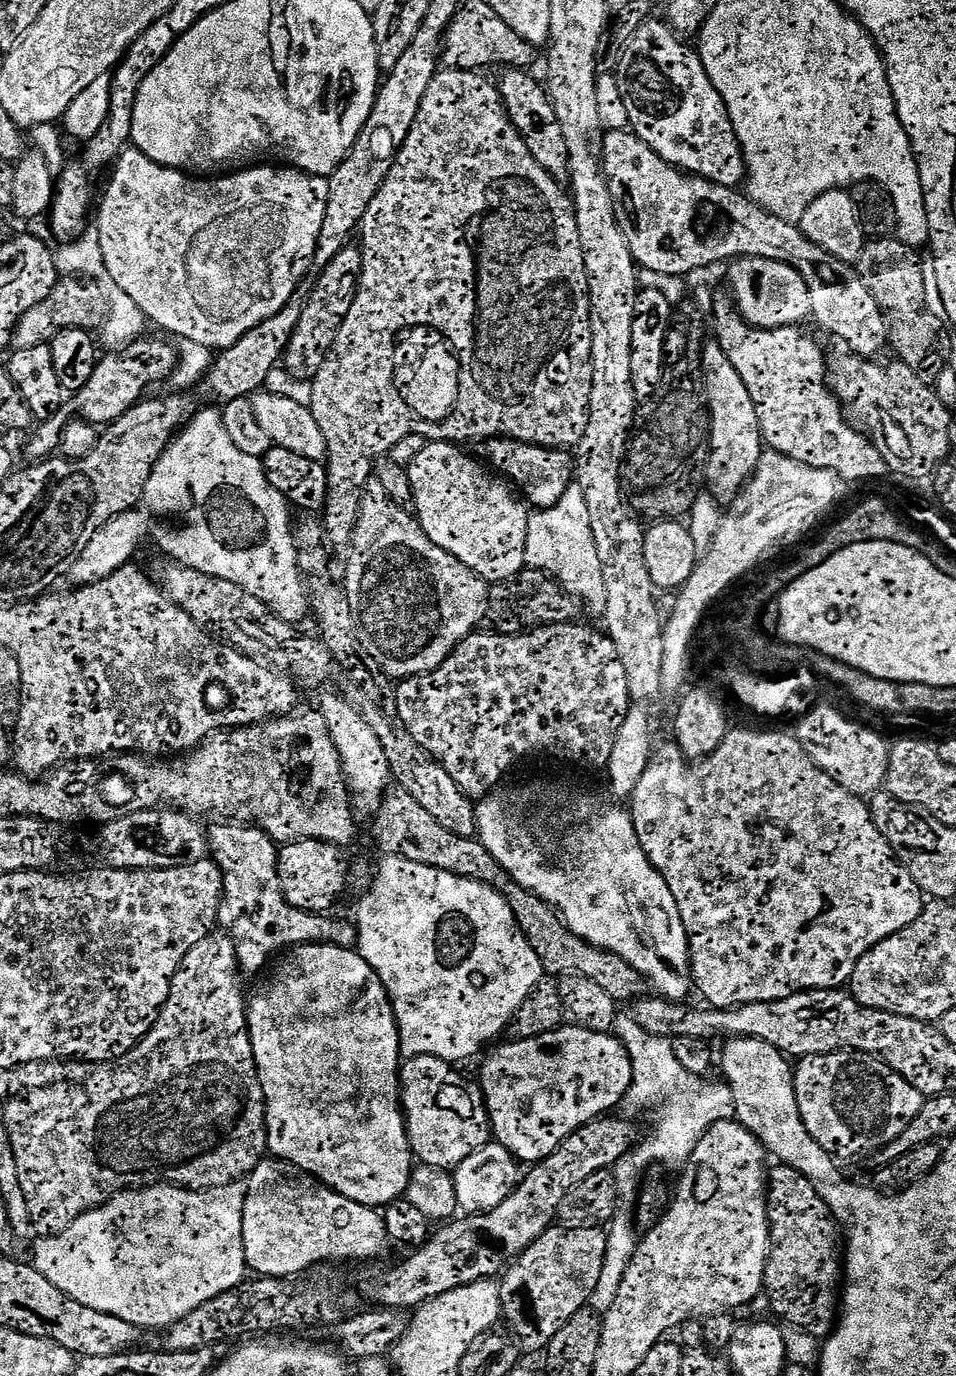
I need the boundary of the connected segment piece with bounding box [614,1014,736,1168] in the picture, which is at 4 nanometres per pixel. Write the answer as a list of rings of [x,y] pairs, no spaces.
[[[619,1015],[615,1033],[624,1042],[632,1059],[631,1095],[637,1096],[644,1104],[653,1104],[660,1108],[660,1117],[656,1120],[656,1129],[635,1145],[630,1161],[636,1168],[648,1168],[651,1164],[687,1165],[694,1154],[698,1142],[707,1134],[708,1129],[718,1120],[725,1119],[736,1107],[732,1086],[727,1082],[707,1084],[707,1079],[692,1076],[674,1058],[672,1041],[650,1034],[638,1026],[635,1015]]]

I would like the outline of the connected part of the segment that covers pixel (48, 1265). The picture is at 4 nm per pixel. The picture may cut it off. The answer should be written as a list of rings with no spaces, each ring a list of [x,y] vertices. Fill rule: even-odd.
[[[244,1182],[218,1186],[203,1192],[194,1192],[191,1188],[178,1188],[166,1183],[155,1186],[140,1186],[135,1190],[119,1192],[111,1200],[107,1200],[105,1204],[101,1204],[98,1208],[92,1208],[86,1214],[79,1216],[66,1230],[40,1238],[36,1244],[34,1267],[46,1278],[50,1278],[50,1282],[54,1282],[54,1286],[58,1286],[58,1290],[62,1290],[62,1294],[82,1302],[82,1306],[90,1306],[90,1310],[114,1314],[114,1318],[126,1318],[126,1322],[138,1326],[141,1330],[148,1330],[148,1328],[167,1329],[169,1325],[186,1318],[191,1311],[202,1306],[204,1302],[210,1302],[211,1299],[218,1298],[226,1291],[239,1289],[240,1283],[245,1283],[244,1272],[247,1273],[249,1267],[242,1242],[242,1222],[244,1221],[247,1193],[248,1186]]]

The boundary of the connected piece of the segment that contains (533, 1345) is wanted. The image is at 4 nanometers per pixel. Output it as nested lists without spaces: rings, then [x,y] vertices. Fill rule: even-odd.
[[[553,1226],[546,1229],[542,1238],[538,1238],[531,1244],[524,1255],[515,1261],[503,1273],[500,1285],[500,1306],[503,1319],[507,1327],[517,1340],[525,1353],[540,1352],[547,1349],[548,1344],[574,1318],[574,1314],[581,1312],[589,1303],[588,1299],[596,1292],[596,1287],[600,1284],[600,1279],[604,1276],[604,1263],[608,1260],[608,1250],[610,1251],[610,1236],[604,1232],[600,1226],[564,1226],[559,1228]]]

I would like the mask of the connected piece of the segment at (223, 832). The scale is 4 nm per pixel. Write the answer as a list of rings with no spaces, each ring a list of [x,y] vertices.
[[[239,822],[217,824],[220,825],[216,832],[214,828],[214,860],[226,870],[218,924],[236,941],[238,964],[245,973],[258,971],[279,948],[291,950],[298,944],[357,947],[358,928],[353,921],[351,924],[348,920],[331,920],[331,915],[290,906],[280,881],[280,854],[276,841],[255,826]]]

